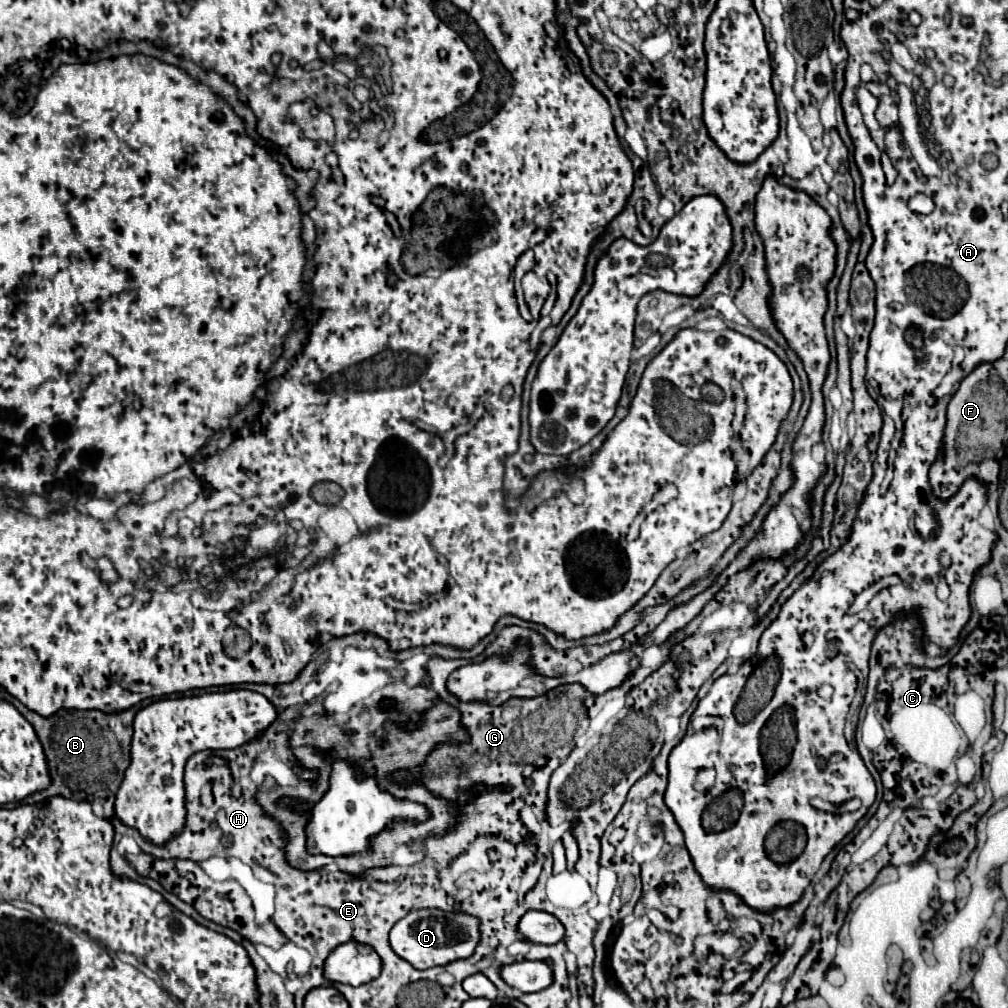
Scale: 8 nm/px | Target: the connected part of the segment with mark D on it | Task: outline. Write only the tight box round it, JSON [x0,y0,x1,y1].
[389,909,479,969]

